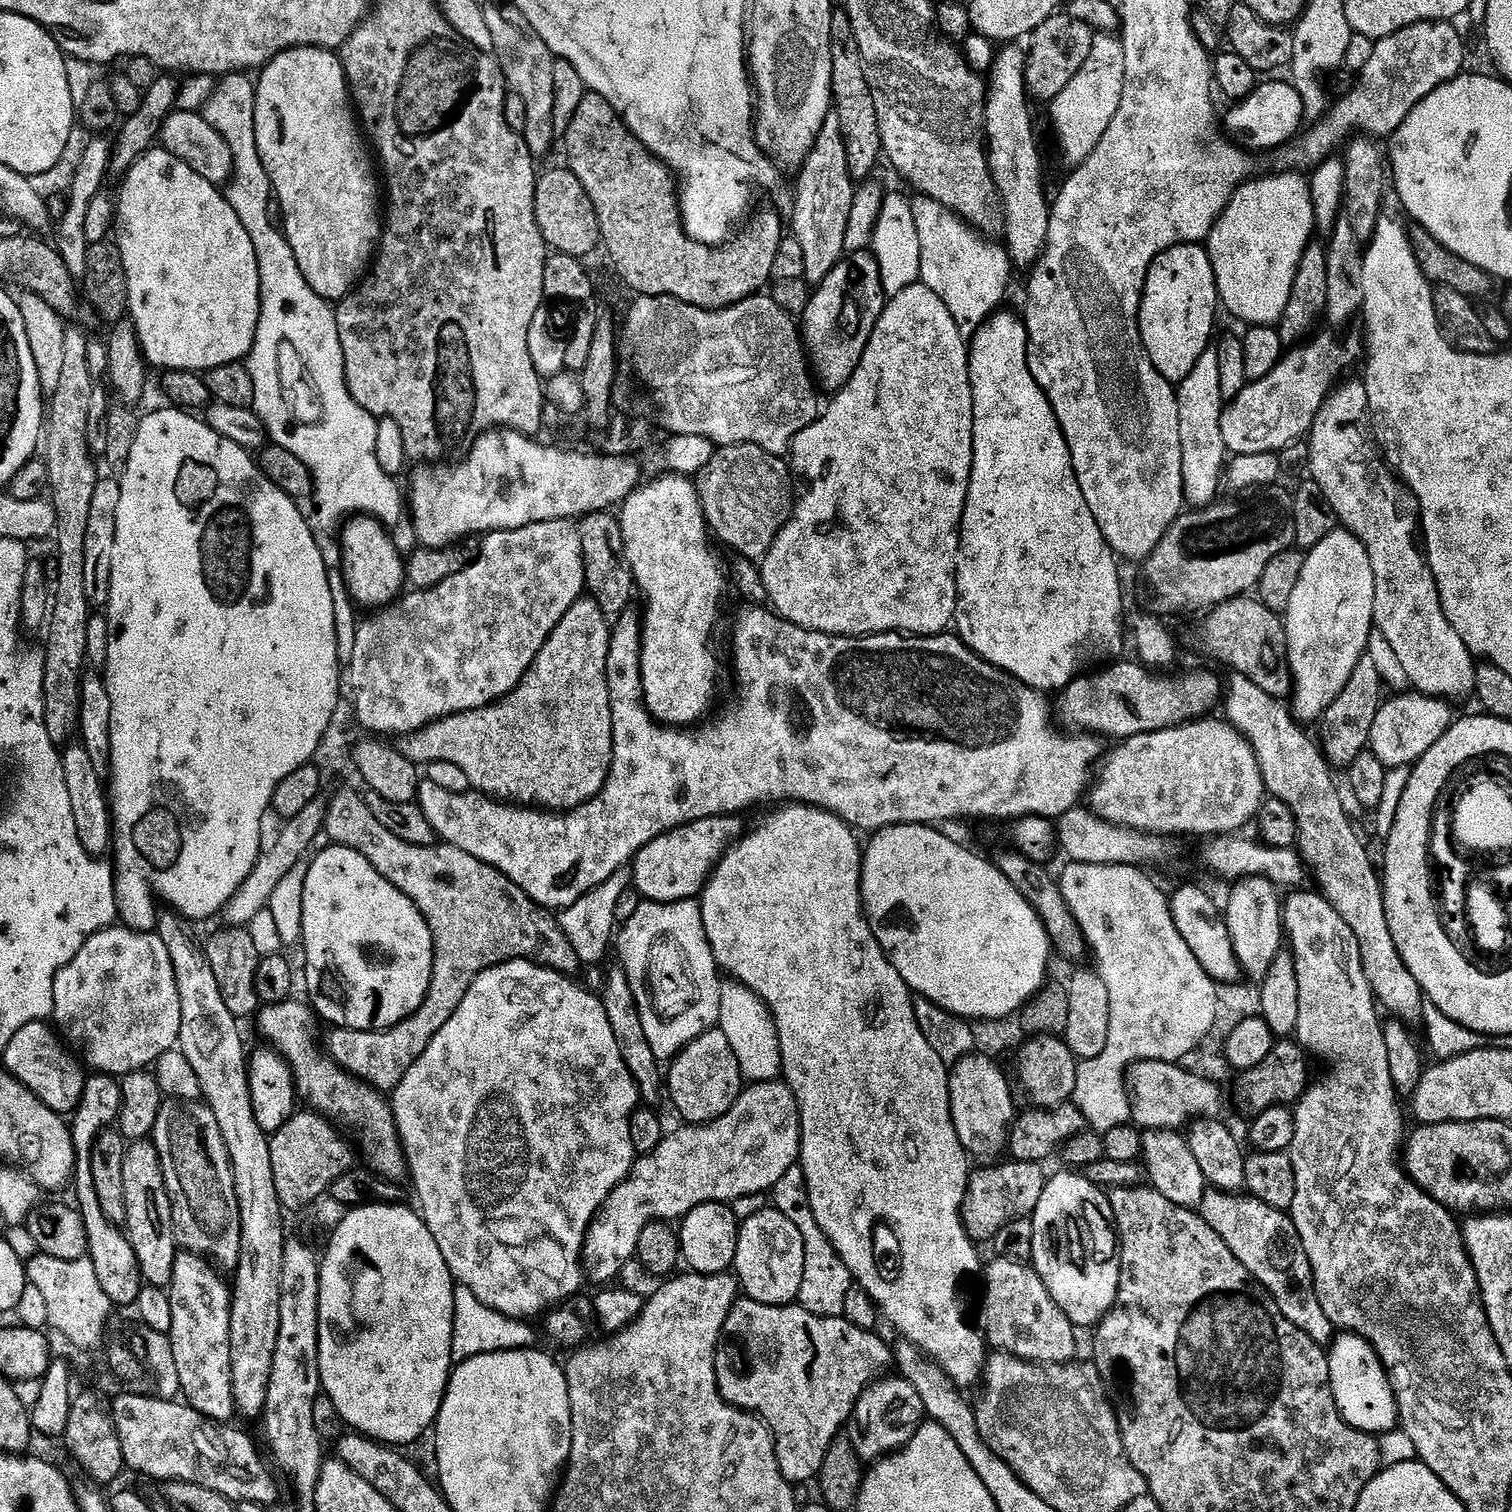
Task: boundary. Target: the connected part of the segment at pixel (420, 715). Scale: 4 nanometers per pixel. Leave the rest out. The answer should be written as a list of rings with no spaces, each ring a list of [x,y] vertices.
[[[551,520],[550,522],[538,522],[530,526],[522,526],[514,530],[506,530],[505,532],[490,532],[483,537],[480,545],[480,551],[472,563],[468,564],[461,573],[455,574],[452,578],[447,578],[440,585],[434,585],[433,588],[427,588],[424,591],[412,590],[407,594],[401,595],[395,602],[371,613],[369,620],[364,620],[356,628],[356,637],[352,640],[352,657],[346,660],[346,684],[352,687],[352,700],[356,703],[356,720],[364,728],[369,728],[369,733],[383,734],[385,737],[393,736],[399,738],[408,735],[409,732],[416,732],[419,728],[424,728],[428,724],[433,724],[435,720],[441,720],[447,716],[453,716],[456,712],[469,712],[475,708],[484,708],[488,704],[495,704],[497,700],[501,700],[503,696],[508,696],[520,684],[520,679],[530,670],[530,666],[534,662],[534,658],[542,650],[542,646],[550,638],[550,634],[554,630],[554,626],[558,626],[558,622],[566,614],[566,610],[570,610],[570,606],[574,606],[574,602],[581,599],[585,595],[586,585],[584,583],[584,559],[582,558],[582,542],[580,541],[580,529],[573,521],[570,520]]]

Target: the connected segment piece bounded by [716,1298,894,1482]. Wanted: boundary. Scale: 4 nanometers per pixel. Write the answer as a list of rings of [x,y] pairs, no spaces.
[[[747,1298],[737,1299],[733,1304],[727,1320],[724,1321],[724,1331],[722,1343],[716,1349],[716,1385],[720,1388],[722,1398],[726,1403],[732,1404],[736,1408],[742,1408],[745,1412],[751,1412],[760,1417],[768,1426],[772,1436],[772,1445],[776,1448],[776,1461],[780,1467],[780,1472],[784,1475],[785,1481],[808,1480],[817,1475],[820,1466],[824,1461],[824,1456],[828,1453],[828,1448],[833,1440],[837,1439],[836,1432],[849,1423],[852,1409],[856,1407],[857,1398],[864,1393],[864,1389],[873,1383],[881,1374],[894,1364],[894,1352],[880,1336],[875,1336],[872,1332],[867,1332],[864,1328],[859,1328],[856,1324],[851,1324],[844,1316],[819,1316],[810,1314],[810,1310],[800,1307],[799,1303],[791,1304],[759,1304]]]

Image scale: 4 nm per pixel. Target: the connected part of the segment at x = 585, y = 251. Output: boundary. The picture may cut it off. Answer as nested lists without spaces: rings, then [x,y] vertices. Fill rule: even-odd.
[[[566,166],[552,168],[536,181],[534,214],[538,230],[548,246],[559,255],[585,259],[601,245],[598,214],[590,202],[590,194],[578,182],[578,178]]]

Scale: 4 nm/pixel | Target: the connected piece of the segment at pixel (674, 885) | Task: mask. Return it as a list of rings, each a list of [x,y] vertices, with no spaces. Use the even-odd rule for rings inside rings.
[[[732,814],[702,818],[673,832],[664,832],[642,846],[630,864],[635,895],[653,904],[677,904],[679,900],[699,897],[705,880],[712,875],[724,853],[745,835],[746,828],[736,820],[739,819]]]

